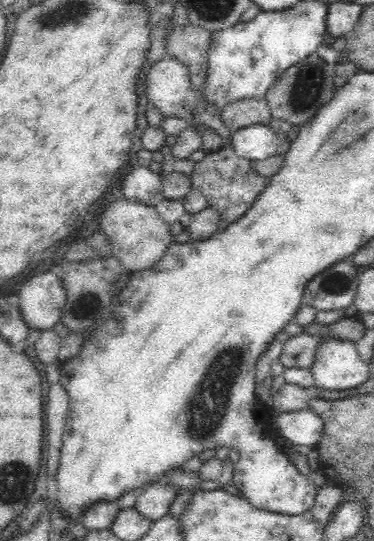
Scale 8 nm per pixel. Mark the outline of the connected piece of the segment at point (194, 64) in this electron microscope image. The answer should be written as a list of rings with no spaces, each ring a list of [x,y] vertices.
[[[188,24],[174,27],[168,33],[168,57],[176,58],[190,69],[192,84],[202,89],[208,78],[209,53],[212,32]]]

